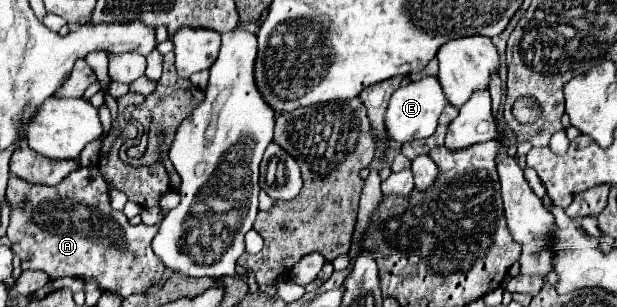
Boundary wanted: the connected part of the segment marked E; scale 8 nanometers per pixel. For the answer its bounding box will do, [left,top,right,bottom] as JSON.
[385,76,447,144]

